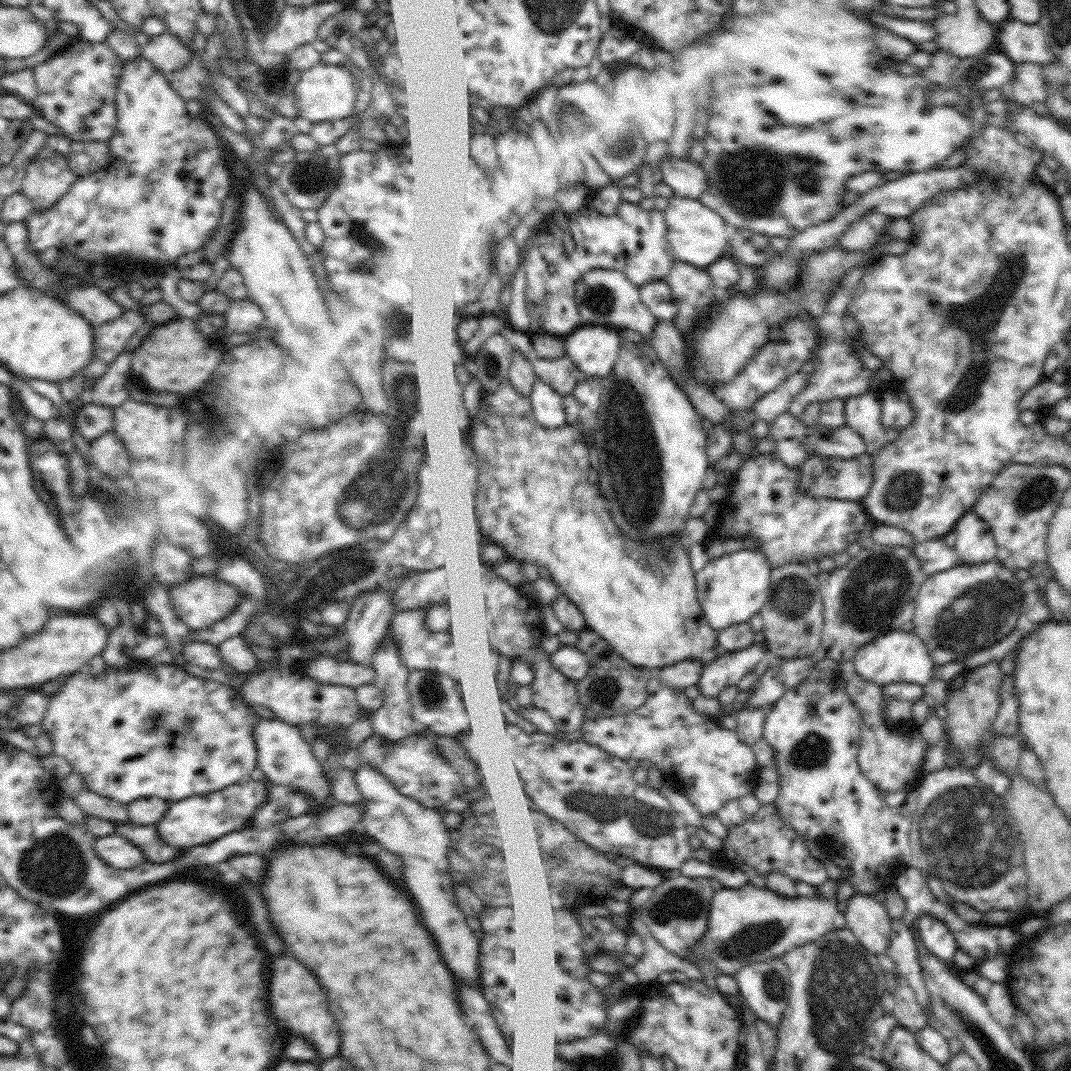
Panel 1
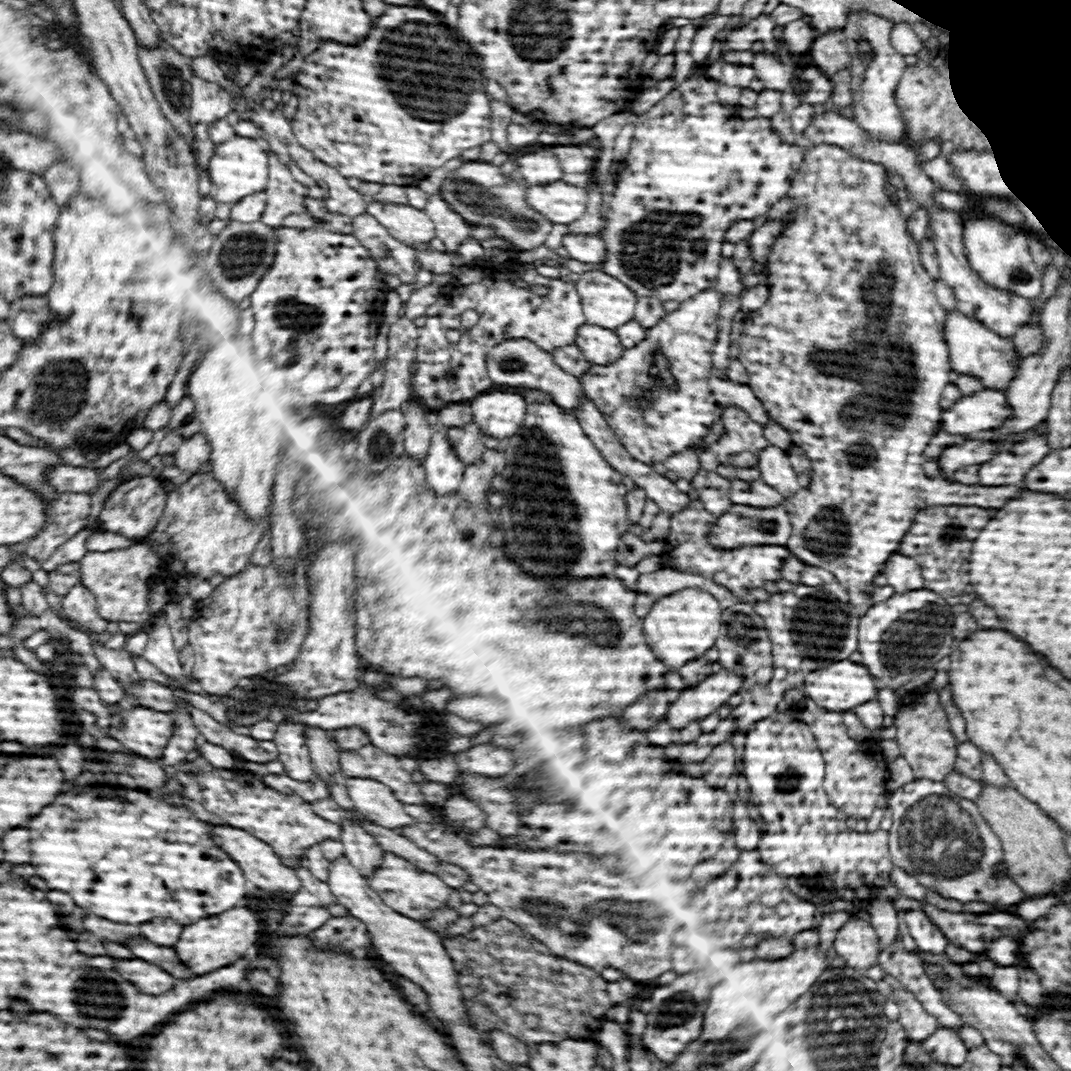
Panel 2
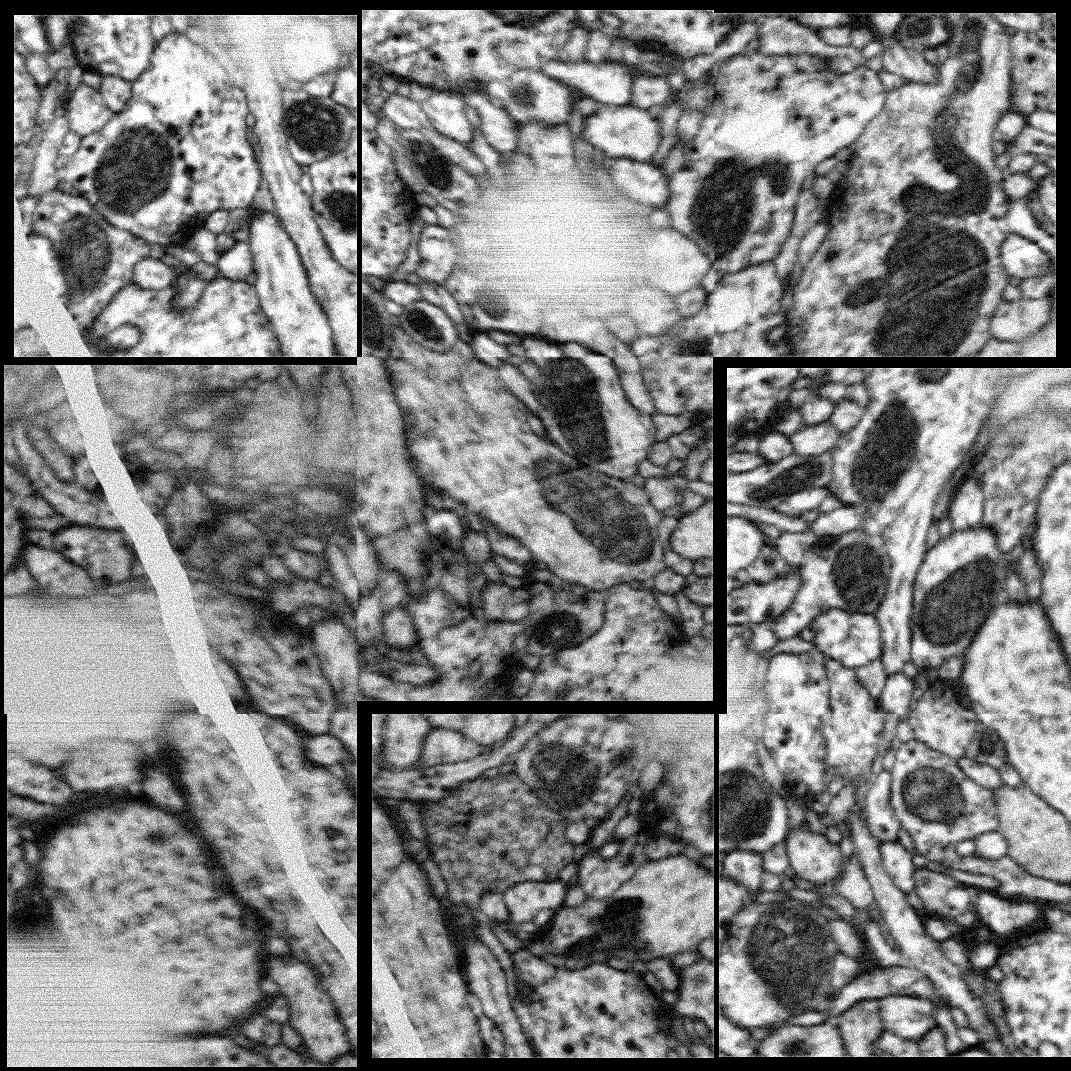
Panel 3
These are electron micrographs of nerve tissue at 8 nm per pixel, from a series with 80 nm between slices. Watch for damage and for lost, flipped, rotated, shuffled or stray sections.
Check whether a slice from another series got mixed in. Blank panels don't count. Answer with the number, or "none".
none

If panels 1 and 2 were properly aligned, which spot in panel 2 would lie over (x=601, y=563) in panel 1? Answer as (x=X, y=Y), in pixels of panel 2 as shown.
(x=506, y=631)

